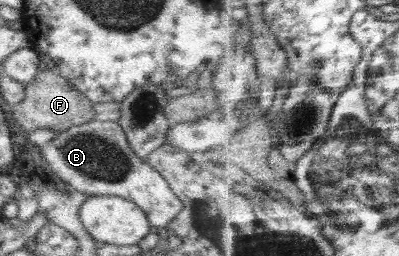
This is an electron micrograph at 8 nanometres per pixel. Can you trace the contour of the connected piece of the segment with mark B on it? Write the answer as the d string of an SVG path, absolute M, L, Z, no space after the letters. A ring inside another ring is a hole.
M91 120L74 125L55 137L40 151L52 173L73 190L87 196L116 196L131 201L148 216L154 230L170 227L183 210L183 203L165 178L131 149L122 127L116 121Z

